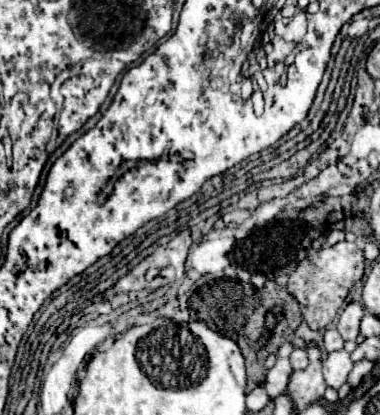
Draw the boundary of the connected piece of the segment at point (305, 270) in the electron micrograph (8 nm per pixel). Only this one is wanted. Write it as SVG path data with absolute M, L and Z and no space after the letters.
M342 240L334 246L322 248L316 258L306 258L304 262L298 264L298 268L290 274L288 278L288 292L294 296L300 304L300 312L312 330L324 330L330 326L342 308L350 288L364 276L364 256L362 248L358 244Z

